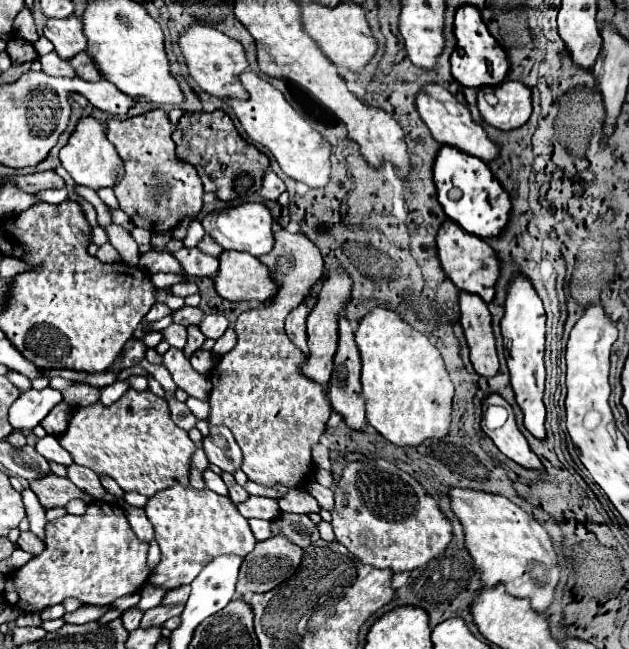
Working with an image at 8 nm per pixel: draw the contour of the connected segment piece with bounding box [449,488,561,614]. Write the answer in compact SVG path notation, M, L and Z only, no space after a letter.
M451 490L451 508L465 528L465 546L481 570L481 582L487 588L503 584L515 598L527 598L531 608L543 614L555 594L559 582L559 552L549 532L511 500L477 490Z

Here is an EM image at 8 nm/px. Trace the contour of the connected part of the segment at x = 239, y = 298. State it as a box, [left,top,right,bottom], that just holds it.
[215,250,279,302]

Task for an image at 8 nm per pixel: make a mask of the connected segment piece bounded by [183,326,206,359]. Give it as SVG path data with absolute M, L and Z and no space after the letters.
M198 326L187 327L187 344L183 349L185 356L189 359L195 350L200 348L206 340Z

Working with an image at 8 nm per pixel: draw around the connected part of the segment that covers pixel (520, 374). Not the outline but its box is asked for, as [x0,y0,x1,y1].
[501,274,545,440]

